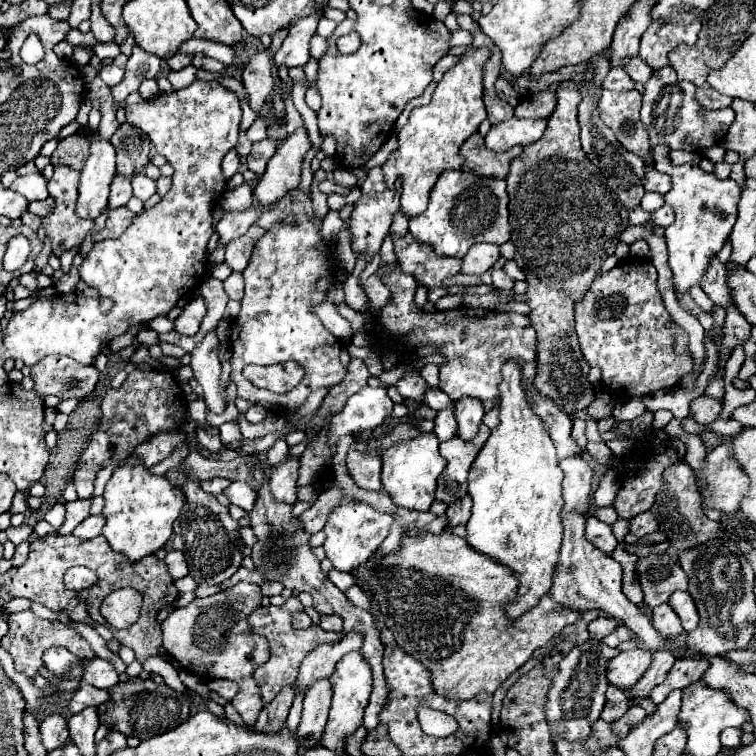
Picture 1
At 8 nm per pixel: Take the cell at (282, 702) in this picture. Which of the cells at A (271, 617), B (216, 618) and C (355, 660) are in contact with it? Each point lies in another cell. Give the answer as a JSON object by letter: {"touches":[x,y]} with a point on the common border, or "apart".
{"A":{"touches":[277,694]},"B":{"touches":[257,717]},"C":"apart"}

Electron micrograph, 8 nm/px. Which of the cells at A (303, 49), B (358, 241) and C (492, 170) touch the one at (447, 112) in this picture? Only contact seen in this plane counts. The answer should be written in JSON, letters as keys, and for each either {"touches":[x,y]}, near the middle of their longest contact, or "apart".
{"A":"apart","B":{"touches":[400,202]},"C":{"touches":[461,146]}}

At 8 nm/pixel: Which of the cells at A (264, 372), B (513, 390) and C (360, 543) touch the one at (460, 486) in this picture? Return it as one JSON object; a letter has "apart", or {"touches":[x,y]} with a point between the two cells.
{"A":"apart","B":{"touches":[474,461]},"C":"apart"}

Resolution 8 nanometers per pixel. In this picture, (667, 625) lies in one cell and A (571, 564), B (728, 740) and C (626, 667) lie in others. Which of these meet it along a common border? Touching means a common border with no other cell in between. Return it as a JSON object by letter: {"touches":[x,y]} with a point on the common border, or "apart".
{"A":{"touches":[657,631]},"B":"apart","C":"apart"}

